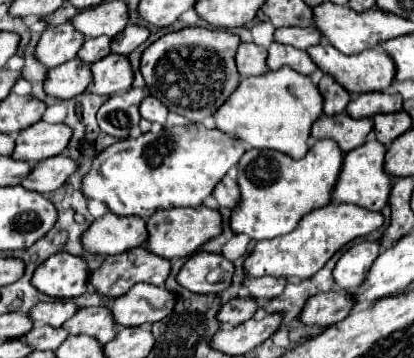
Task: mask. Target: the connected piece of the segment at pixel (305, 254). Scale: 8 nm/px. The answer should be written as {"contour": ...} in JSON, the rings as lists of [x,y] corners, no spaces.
{"contour":[[[329,203],[321,209],[311,211],[301,219],[295,231],[281,235],[277,239],[259,241],[251,255],[245,261],[245,273],[251,277],[261,275],[273,275],[273,277],[299,277],[307,279],[315,275],[343,245],[357,237],[365,237],[371,231],[379,229],[383,225],[383,215],[375,211],[365,211],[363,207],[349,205],[349,203]]]}

